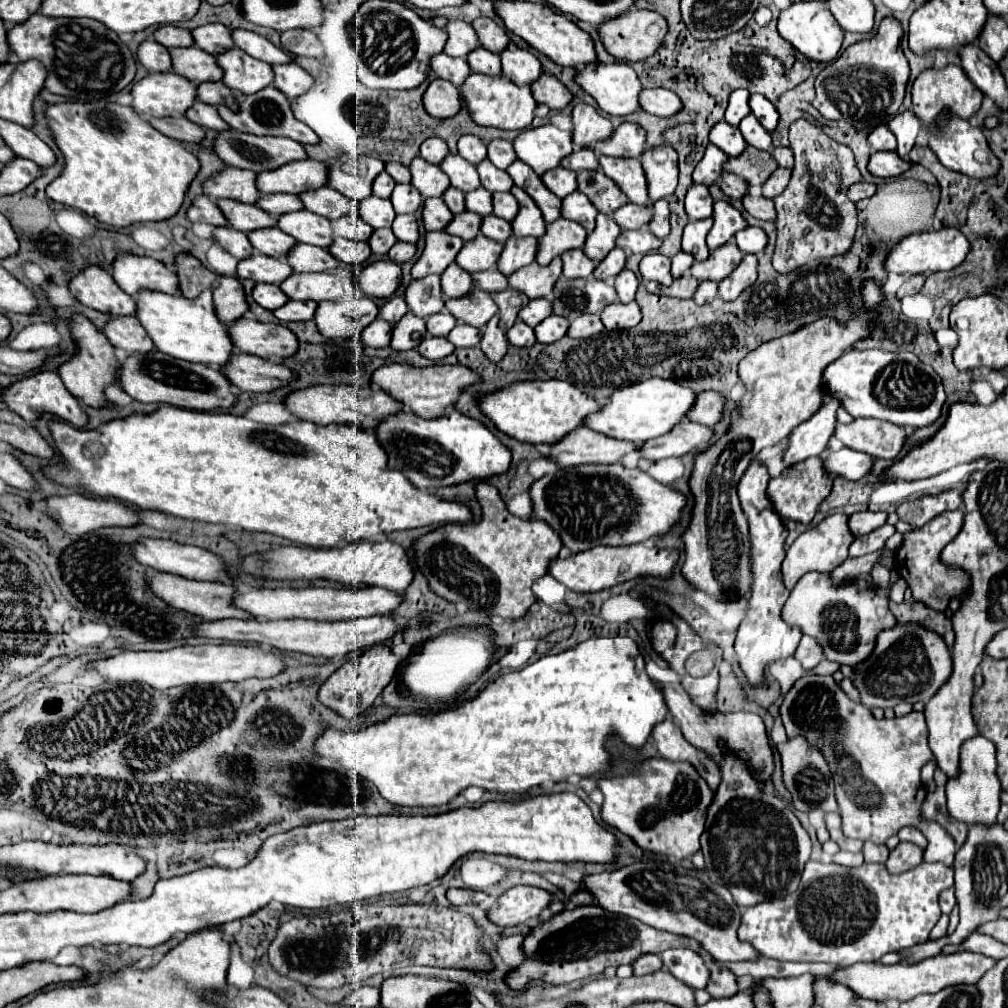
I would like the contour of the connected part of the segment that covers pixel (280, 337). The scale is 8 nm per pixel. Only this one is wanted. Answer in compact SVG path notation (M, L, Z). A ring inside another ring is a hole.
M240 318L230 326L236 350L260 358L290 358L298 352L298 338L282 324L264 324Z

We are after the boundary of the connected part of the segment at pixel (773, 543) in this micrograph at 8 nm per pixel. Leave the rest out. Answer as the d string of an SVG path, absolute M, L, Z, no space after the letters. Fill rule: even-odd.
M752 460L752 466L746 470L746 474L742 476L740 486L738 486L740 504L742 504L746 518L748 518L748 524L750 524L752 590L750 590L750 606L748 606L746 618L742 620L742 624L738 628L734 650L738 654L738 662L744 670L744 674L754 684L764 678L764 668L772 660L792 656L796 652L800 638L802 638L802 630L796 626L788 626L780 616L782 606L786 604L786 600L790 596L790 592L784 590L784 584L780 582L780 578L782 578L780 566L782 566L782 560L786 556L784 542L786 542L788 530L786 530L782 518L778 516L778 512L774 510L772 500L766 492L768 480L770 480L768 470L762 464L758 464L756 460Z

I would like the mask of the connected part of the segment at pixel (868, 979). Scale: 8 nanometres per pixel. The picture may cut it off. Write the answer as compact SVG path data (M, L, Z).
M960 950L960 952L948 954L948 956L938 954L938 956L920 960L916 964L904 964L902 962L902 964L886 966L886 964L878 964L878 962L858 962L852 966L838 968L834 974L830 974L826 978L850 988L860 998L868 998L868 1000L876 1000L876 1002L886 1002L886 1000L906 1002L906 1000L920 996L920 994L936 994L940 988L946 988L946 986L976 984L994 964L996 962L984 954Z

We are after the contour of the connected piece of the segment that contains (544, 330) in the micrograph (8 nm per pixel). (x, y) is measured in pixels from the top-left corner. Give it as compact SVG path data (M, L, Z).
M552 314L540 326L536 326L534 332L536 332L536 338L540 344L552 344L552 342L558 342L560 338L566 336L568 326L570 326L568 318L560 318L560 316Z

